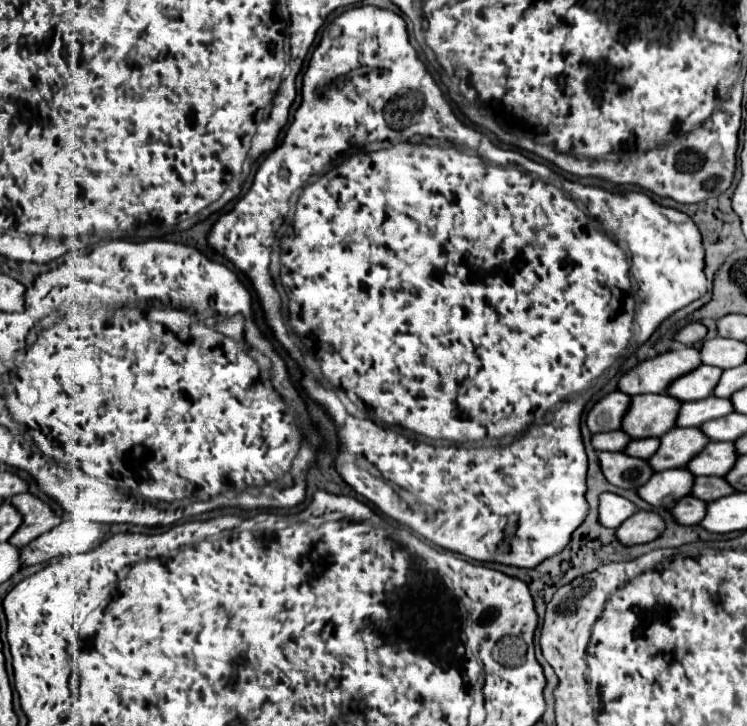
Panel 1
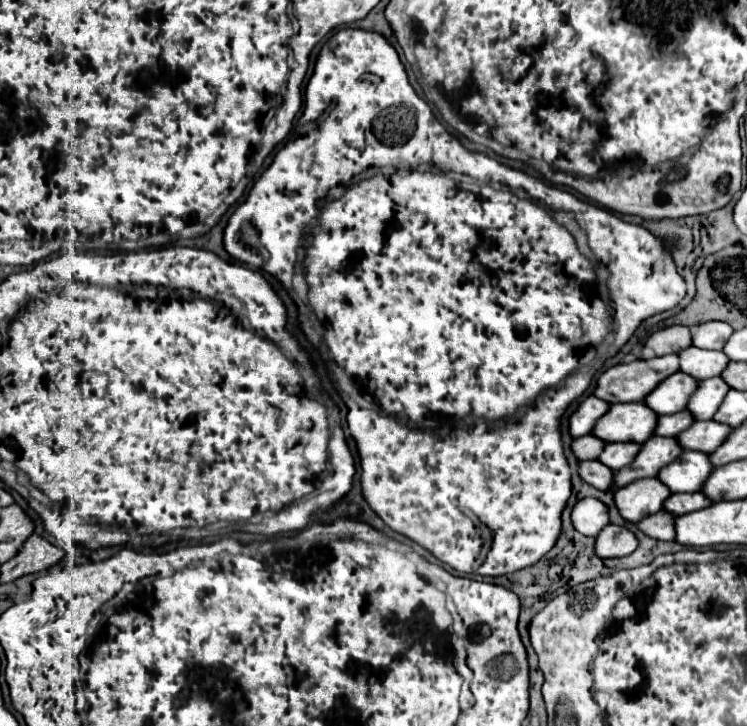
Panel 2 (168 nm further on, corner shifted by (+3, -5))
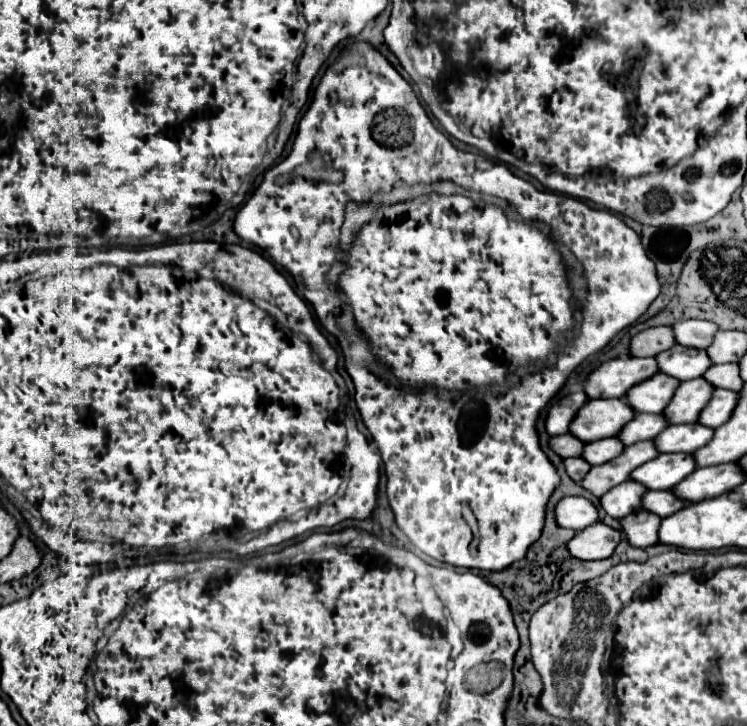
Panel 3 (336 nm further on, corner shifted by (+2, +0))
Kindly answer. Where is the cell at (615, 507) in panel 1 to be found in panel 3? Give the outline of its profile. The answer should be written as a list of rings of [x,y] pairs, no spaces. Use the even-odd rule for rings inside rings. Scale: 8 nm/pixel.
[[[565,496],[555,506],[555,520],[561,528],[571,528],[579,532],[597,522],[597,510],[587,498]]]

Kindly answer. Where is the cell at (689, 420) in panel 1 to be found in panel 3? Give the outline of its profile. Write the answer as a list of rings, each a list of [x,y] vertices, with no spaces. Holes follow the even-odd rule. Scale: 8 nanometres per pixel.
[[[637,414],[617,432],[617,438],[623,446],[631,446],[641,440],[653,440],[667,426],[669,424],[663,420],[663,414]]]

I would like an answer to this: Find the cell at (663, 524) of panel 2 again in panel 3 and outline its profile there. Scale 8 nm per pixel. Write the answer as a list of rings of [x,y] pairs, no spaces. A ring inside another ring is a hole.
[[[635,510],[633,514],[621,518],[619,524],[631,546],[647,548],[647,546],[657,544],[657,530],[661,524],[659,516],[647,510]]]

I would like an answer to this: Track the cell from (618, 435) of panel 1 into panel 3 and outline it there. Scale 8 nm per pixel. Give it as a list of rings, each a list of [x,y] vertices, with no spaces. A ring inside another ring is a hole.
[[[561,434],[549,440],[549,448],[561,456],[561,458],[571,458],[571,456],[579,456],[579,452],[583,452],[583,442],[575,440],[571,434]]]

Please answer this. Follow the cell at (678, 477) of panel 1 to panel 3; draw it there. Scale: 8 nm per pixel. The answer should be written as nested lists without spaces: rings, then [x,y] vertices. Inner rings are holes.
[[[627,480],[627,482],[611,488],[601,498],[601,506],[609,516],[623,518],[623,516],[627,516],[627,512],[635,512],[639,508],[639,500],[643,498],[643,492],[647,492],[647,490],[641,484]]]

